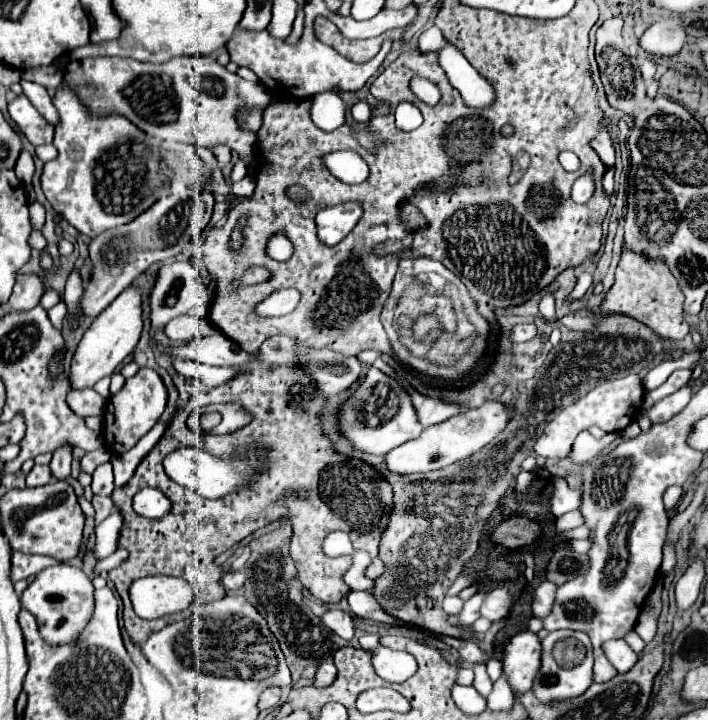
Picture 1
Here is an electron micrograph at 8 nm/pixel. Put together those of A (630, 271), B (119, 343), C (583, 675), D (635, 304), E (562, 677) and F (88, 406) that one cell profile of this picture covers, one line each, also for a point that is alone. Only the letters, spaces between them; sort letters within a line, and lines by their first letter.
A D
B
C E
F

